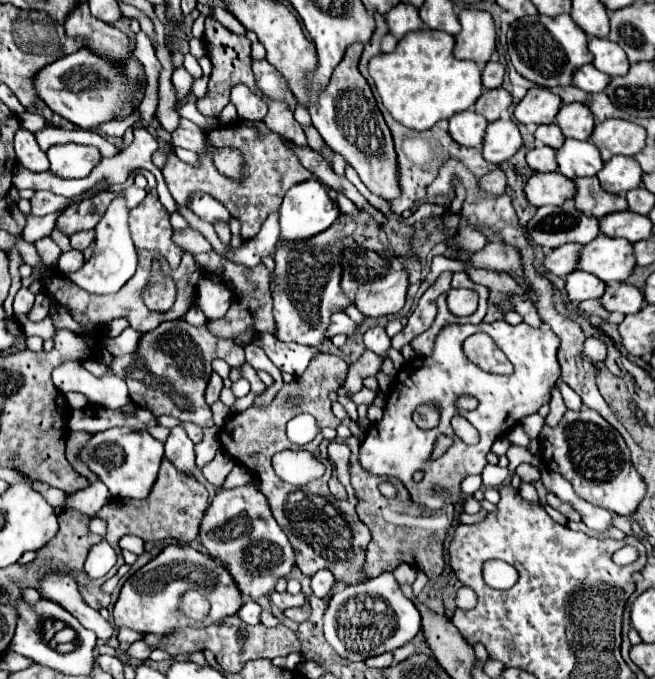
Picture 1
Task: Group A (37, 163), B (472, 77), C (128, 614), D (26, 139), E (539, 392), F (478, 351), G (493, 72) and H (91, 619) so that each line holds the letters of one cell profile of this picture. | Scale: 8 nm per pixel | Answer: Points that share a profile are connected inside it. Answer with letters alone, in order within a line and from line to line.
A D
B
C
E
F
G
H

